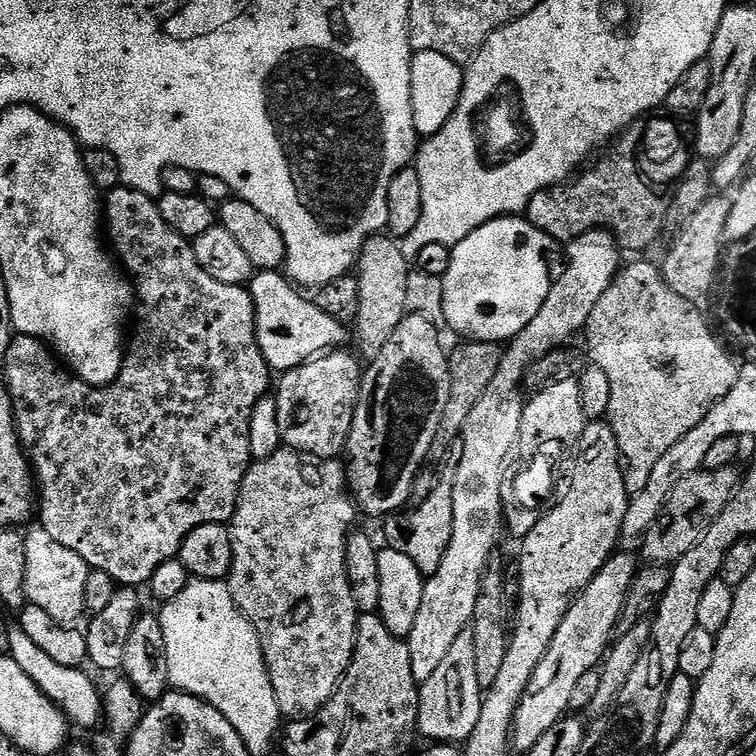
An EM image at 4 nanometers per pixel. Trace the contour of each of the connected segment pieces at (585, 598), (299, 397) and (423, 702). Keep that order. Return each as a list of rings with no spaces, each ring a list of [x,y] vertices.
[[[613,555],[611,560],[607,560],[596,577],[581,590],[566,618],[562,618],[562,626],[558,626],[558,634],[554,634],[542,662],[538,662],[512,719],[510,744],[520,754],[528,753],[534,742],[550,730],[550,726],[564,719],[570,709],[570,693],[574,686],[581,680],[582,674],[593,671],[603,661],[613,643],[626,594],[638,571],[634,557],[620,555]]]
[[[329,350],[279,377],[274,399],[285,449],[315,456],[318,460],[330,460],[345,451],[360,397],[362,364],[355,355],[352,357],[344,351],[348,350]]]
[[[469,630],[458,634],[454,646],[450,646],[446,658],[430,674],[430,678],[420,684],[420,709],[418,710],[418,722],[416,727],[419,735],[440,744],[459,745],[474,734],[474,726],[478,726],[478,714],[482,710],[482,689],[478,686],[478,669],[474,666],[474,633]]]

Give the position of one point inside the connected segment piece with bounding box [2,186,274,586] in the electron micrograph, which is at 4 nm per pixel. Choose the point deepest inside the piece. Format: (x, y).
(124, 472)

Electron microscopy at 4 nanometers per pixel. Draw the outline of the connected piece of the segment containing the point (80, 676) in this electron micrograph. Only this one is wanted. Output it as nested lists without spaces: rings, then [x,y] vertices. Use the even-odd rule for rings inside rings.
[[[9,623],[8,637],[10,638],[10,655],[12,659],[20,661],[22,674],[26,674],[26,678],[33,680],[40,693],[46,698],[50,698],[50,702],[55,704],[75,727],[77,724],[80,728],[93,727],[92,729],[95,729],[101,723],[102,692],[99,687],[96,689],[95,682],[84,673],[83,667],[67,668],[54,662],[54,658],[50,658],[50,654],[46,654],[46,650],[40,649],[21,630],[19,623]]]

